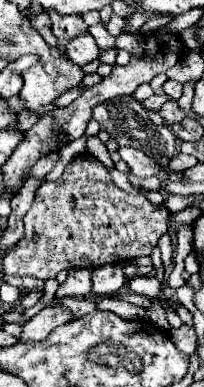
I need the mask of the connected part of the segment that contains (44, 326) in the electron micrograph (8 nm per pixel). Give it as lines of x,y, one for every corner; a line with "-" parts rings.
56,305
56,307
44,307
38,315
34,315
26,325
22,333
22,341
42,341
50,335
52,329
70,323
74,313
66,305

